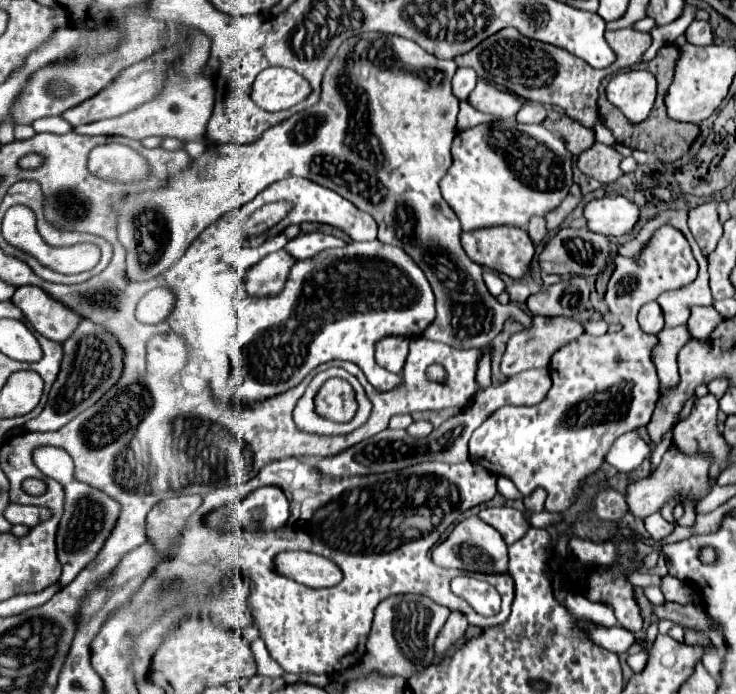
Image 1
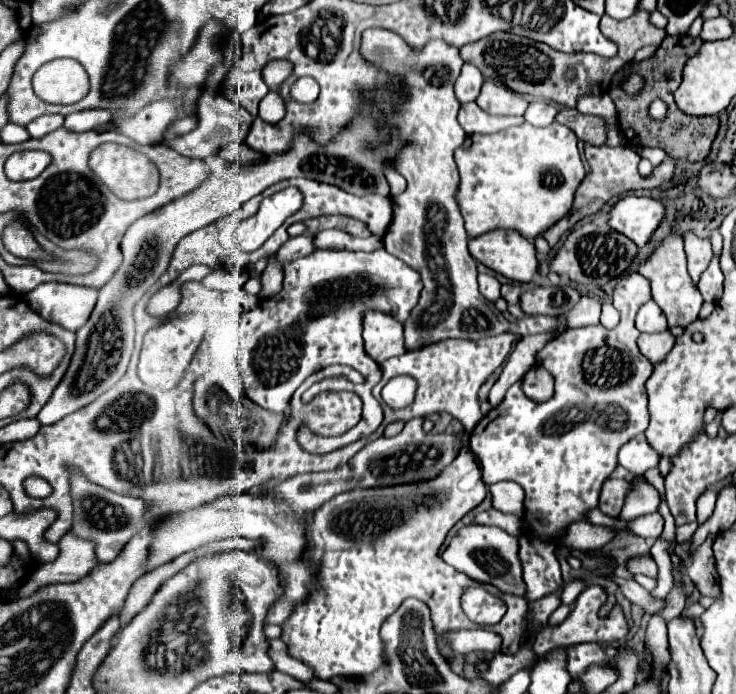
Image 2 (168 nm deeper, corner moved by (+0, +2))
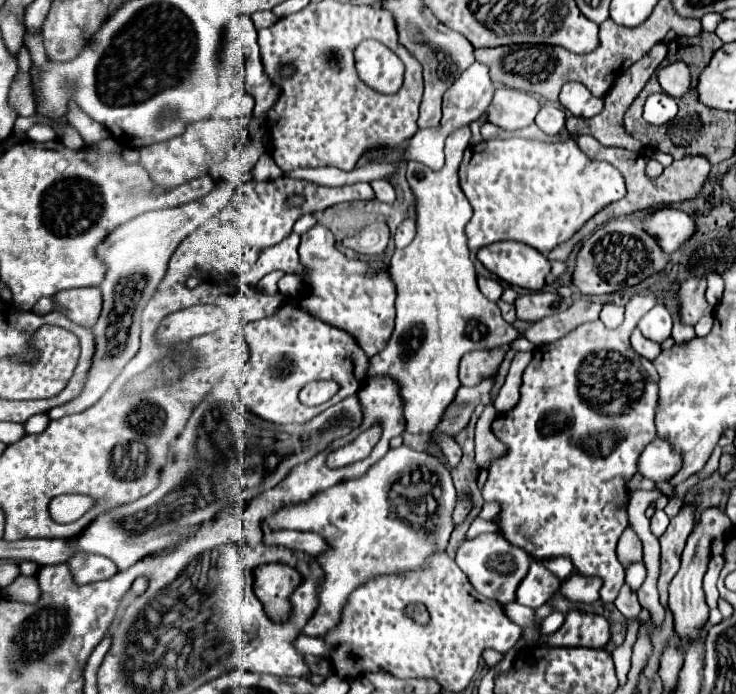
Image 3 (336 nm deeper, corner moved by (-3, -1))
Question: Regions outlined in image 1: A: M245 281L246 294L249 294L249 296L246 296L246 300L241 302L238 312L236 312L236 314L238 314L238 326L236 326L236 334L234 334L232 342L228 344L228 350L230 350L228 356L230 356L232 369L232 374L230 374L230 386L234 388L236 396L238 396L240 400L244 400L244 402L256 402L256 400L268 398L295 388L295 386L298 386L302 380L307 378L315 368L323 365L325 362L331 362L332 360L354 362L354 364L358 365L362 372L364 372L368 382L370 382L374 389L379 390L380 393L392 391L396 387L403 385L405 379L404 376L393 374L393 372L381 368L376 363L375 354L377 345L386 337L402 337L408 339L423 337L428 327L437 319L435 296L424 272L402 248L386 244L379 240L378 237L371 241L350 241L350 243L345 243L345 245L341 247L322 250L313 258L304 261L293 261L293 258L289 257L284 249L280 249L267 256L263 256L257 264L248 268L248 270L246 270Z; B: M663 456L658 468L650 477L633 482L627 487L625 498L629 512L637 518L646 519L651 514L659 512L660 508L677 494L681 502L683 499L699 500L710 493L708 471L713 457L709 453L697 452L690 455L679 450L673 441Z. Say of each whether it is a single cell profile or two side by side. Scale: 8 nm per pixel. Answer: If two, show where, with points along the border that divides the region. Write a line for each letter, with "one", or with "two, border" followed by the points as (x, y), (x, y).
A: two, border (295, 261), (287, 273), (285, 284), (279, 291), (262, 296), (249, 296)
B: one

